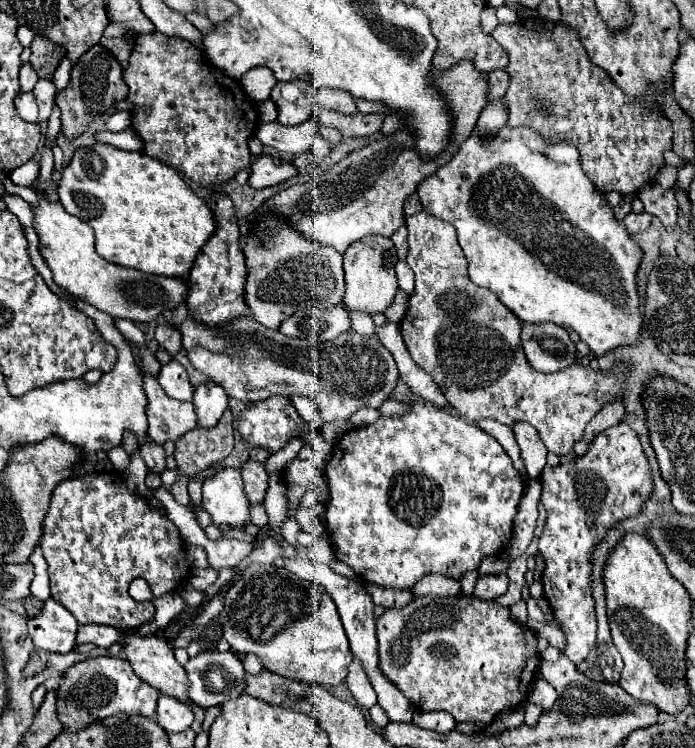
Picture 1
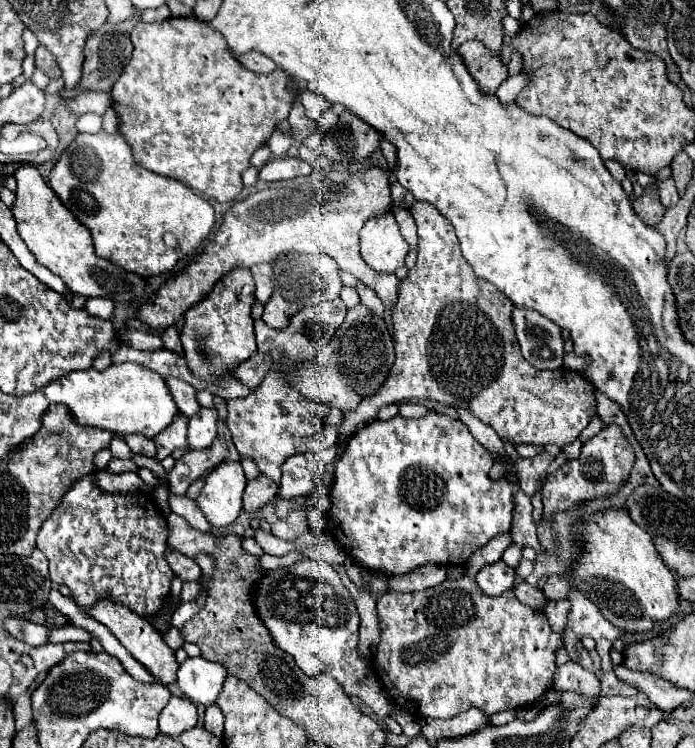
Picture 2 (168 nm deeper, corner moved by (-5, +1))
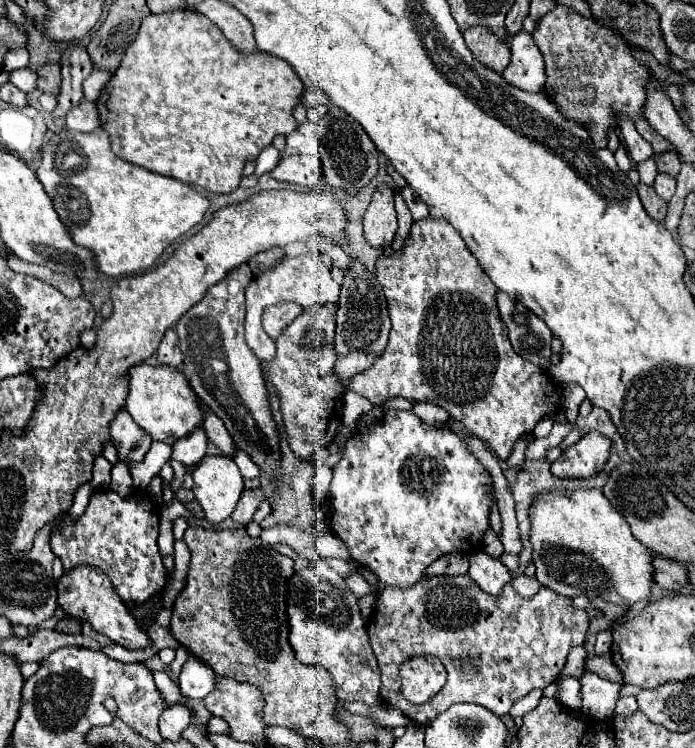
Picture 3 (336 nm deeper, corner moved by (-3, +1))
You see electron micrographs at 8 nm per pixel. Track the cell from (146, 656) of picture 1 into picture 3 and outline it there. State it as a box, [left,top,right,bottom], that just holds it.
[57,565,151,649]

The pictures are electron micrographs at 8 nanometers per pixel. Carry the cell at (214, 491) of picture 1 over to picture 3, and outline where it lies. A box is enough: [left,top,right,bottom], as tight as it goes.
[193,455,243,523]

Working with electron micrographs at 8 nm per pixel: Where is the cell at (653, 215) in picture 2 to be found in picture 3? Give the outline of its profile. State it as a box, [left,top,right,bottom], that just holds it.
[637,183,667,221]

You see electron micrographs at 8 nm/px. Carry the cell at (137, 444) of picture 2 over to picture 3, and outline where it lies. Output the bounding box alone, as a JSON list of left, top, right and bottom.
[109,409,153,465]

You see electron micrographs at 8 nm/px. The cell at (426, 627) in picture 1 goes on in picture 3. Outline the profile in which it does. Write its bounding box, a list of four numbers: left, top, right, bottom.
[369,575,589,725]

